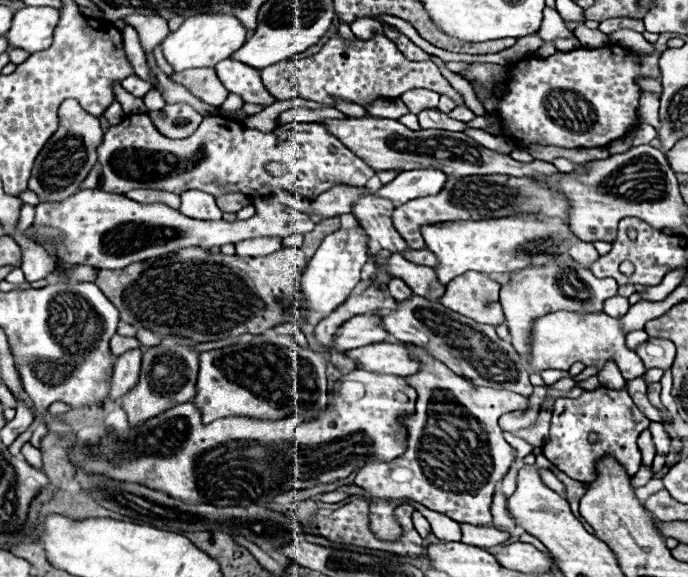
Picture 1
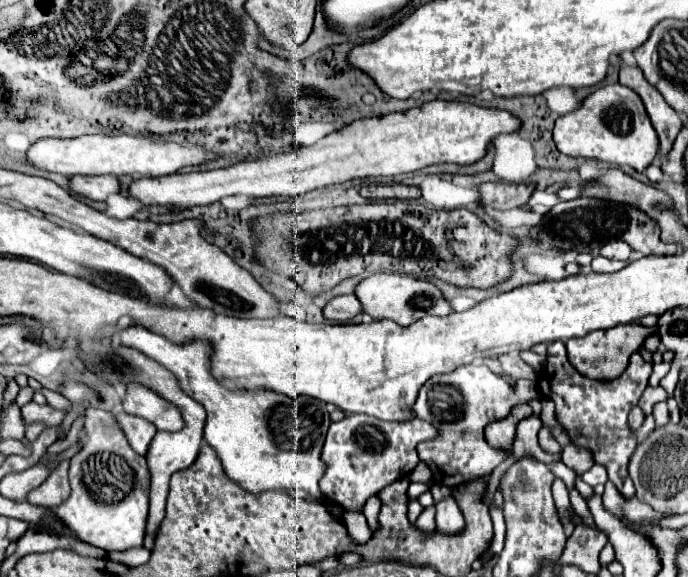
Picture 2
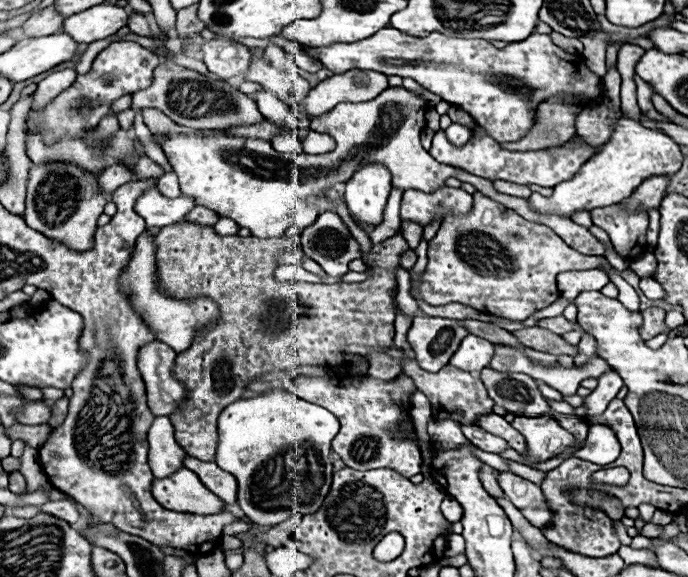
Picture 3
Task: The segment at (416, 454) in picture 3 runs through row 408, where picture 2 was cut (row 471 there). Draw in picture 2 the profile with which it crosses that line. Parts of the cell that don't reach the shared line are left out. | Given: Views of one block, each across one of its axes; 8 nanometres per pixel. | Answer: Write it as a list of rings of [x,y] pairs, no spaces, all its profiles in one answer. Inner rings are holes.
[[[348,414],[344,420],[334,422],[326,436],[322,458],[328,462],[328,472],[320,480],[322,494],[344,510],[362,512],[370,496],[378,494],[380,488],[392,484],[400,476],[408,476],[416,468],[420,462],[416,444],[430,436],[434,436],[434,428],[416,418],[398,424],[366,414]]]

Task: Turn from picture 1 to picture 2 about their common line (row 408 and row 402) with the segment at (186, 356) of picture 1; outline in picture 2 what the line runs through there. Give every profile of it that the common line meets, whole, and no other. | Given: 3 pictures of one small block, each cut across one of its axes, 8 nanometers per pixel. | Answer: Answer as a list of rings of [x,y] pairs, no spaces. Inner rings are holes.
[[[142,384],[128,386],[126,398],[124,398],[124,412],[152,422],[158,430],[174,432],[174,430],[182,428],[180,412],[176,412],[176,408],[172,408],[172,404],[168,404],[166,400],[160,400],[160,396],[156,396],[156,392],[152,392],[150,388],[146,388]]]

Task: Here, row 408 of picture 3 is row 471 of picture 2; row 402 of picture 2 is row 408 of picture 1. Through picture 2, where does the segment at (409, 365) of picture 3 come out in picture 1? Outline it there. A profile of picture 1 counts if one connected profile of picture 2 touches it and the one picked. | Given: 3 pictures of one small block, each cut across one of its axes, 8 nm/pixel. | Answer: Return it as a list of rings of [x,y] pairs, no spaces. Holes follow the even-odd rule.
[[[410,346],[414,358],[420,360],[420,372],[406,376],[408,384],[418,390],[416,410],[412,416],[404,416],[400,424],[406,428],[406,450],[396,460],[368,460],[356,476],[356,486],[364,488],[364,500],[370,504],[370,530],[378,540],[398,540],[400,524],[394,516],[394,510],[404,504],[404,500],[414,500],[426,508],[446,514],[456,522],[468,522],[474,526],[490,526],[492,514],[490,504],[496,492],[496,484],[508,474],[510,466],[516,460],[516,450],[504,440],[498,426],[498,418],[506,412],[526,408],[526,398],[510,390],[494,390],[484,386],[474,386],[470,380],[454,374],[446,364],[430,356],[418,346]]]

